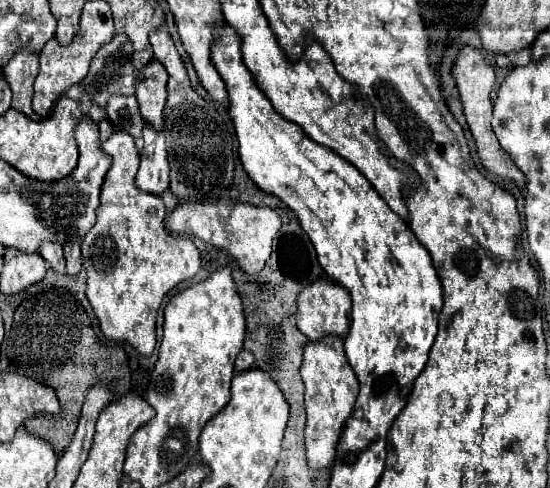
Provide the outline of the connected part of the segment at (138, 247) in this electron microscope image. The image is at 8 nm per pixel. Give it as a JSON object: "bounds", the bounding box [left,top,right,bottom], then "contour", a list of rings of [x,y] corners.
{"bounds":[81,132,201,356],"contour":[[[113,132],[113,136],[101,144],[101,150],[111,156],[111,168],[105,174],[101,186],[101,206],[97,208],[97,222],[81,242],[83,268],[87,272],[87,298],[93,314],[99,320],[101,332],[109,340],[131,344],[139,354],[151,356],[155,350],[155,318],[165,294],[183,280],[191,280],[201,268],[199,248],[187,238],[175,238],[165,230],[165,204],[161,196],[141,192],[135,186],[135,174],[139,170],[139,154],[135,142],[125,132]]]}

